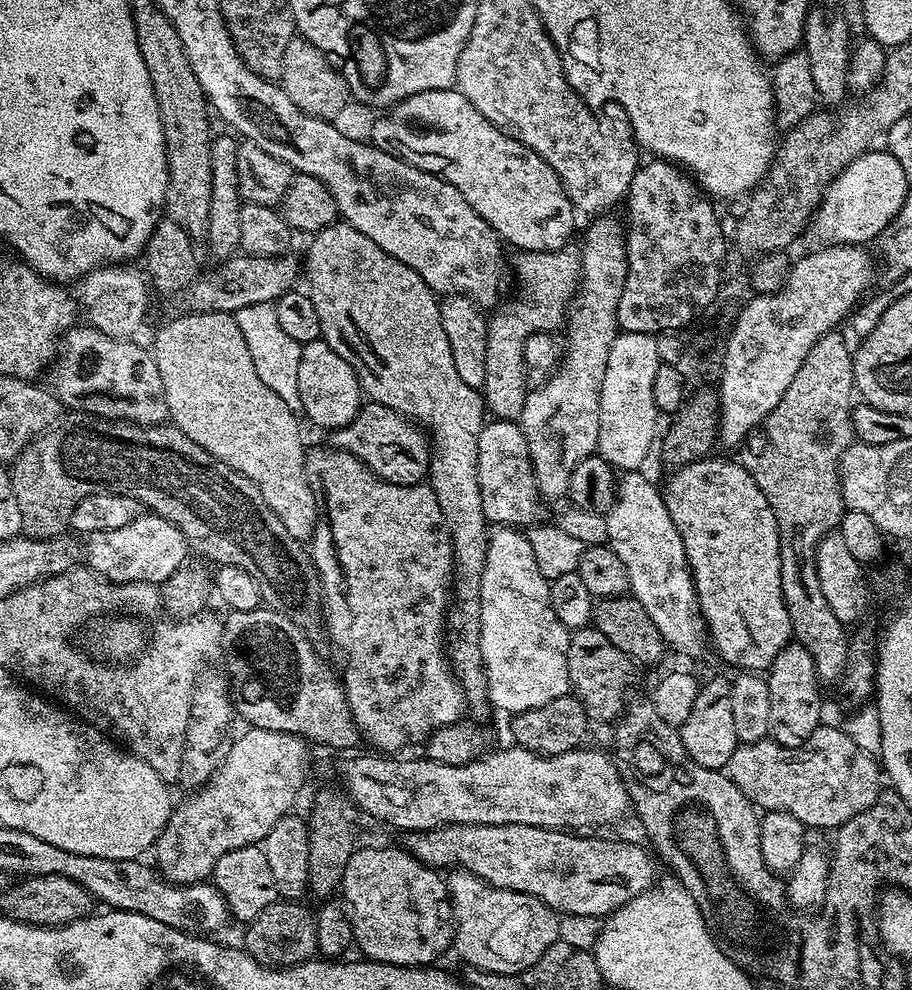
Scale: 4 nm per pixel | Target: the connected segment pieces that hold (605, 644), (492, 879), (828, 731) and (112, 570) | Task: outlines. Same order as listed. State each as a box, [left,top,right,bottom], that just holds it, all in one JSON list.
[[566,626,634,721],[406,824,657,918],[726,726,882,829],[87,514,190,586]]

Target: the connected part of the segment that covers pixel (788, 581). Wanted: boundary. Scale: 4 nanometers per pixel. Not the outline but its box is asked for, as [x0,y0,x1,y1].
[742,331,854,685]

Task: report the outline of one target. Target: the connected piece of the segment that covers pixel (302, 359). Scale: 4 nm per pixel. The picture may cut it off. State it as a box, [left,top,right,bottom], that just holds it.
[298,338,362,431]

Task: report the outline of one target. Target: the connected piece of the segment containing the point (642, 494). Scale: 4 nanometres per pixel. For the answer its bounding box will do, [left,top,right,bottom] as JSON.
[606,470,706,656]

